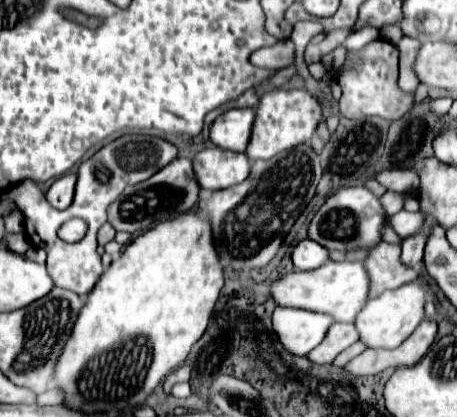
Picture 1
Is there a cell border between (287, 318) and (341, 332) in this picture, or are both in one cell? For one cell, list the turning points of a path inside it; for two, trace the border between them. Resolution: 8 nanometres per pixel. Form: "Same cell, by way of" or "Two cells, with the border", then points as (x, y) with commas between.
Two cells, with the border (306, 356), (324, 340), (328, 327), (335, 322)

